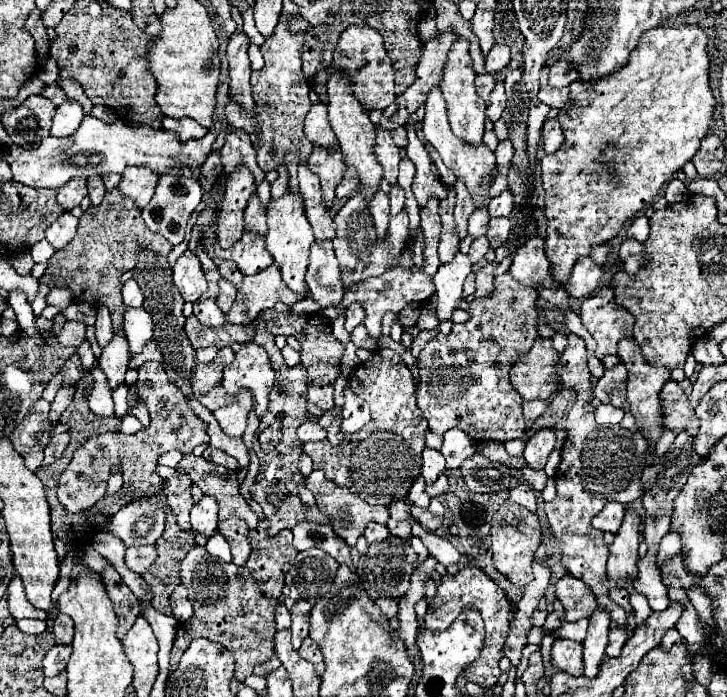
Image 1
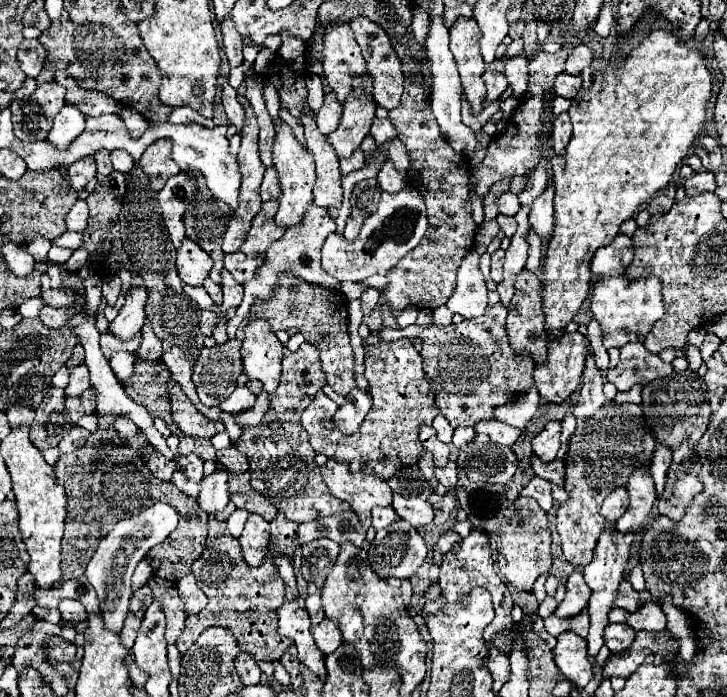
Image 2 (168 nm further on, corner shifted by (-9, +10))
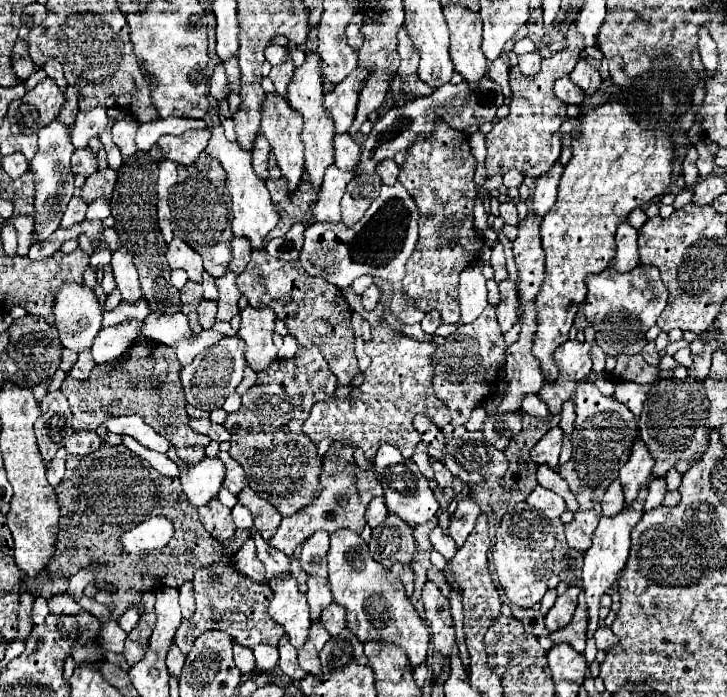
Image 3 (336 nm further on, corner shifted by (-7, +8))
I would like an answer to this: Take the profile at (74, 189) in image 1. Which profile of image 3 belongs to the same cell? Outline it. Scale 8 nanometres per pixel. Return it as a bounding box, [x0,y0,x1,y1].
[72,148,98,178]

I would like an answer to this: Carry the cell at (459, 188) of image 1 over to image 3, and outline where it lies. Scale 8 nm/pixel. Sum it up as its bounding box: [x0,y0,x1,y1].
[484,20,584,180]

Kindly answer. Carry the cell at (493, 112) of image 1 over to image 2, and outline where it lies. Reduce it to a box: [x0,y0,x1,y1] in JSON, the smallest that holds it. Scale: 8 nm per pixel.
[504,54,528,98]

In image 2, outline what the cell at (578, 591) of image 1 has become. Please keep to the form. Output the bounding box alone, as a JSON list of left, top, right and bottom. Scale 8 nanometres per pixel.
[556,572,590,618]

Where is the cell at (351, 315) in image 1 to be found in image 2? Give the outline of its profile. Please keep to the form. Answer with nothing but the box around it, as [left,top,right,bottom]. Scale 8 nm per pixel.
[362,288,380,314]

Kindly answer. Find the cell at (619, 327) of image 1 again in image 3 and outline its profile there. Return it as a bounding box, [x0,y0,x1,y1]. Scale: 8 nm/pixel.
[584,266,668,356]

